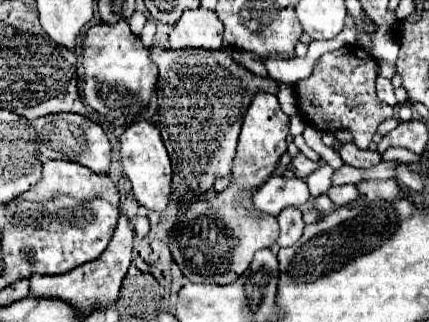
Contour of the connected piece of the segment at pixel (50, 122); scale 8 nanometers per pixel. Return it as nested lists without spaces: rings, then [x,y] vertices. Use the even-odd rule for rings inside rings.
[[[48,114],[32,122],[38,132],[40,154],[48,160],[70,160],[78,162],[96,174],[106,174],[110,166],[110,142],[104,130],[80,114]]]

